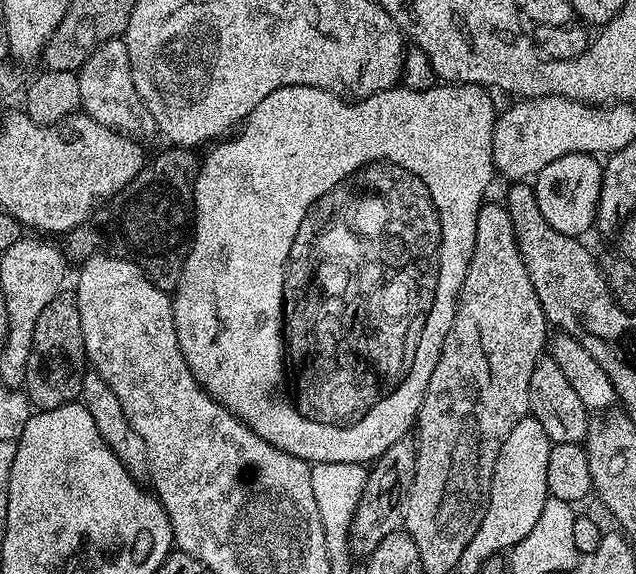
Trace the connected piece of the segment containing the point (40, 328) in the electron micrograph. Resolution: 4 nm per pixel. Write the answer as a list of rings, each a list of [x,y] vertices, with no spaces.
[[[63,289],[46,303],[34,327],[32,351],[24,371],[23,384],[29,404],[37,410],[50,410],[75,402],[80,397],[87,365],[77,297],[73,290]]]

